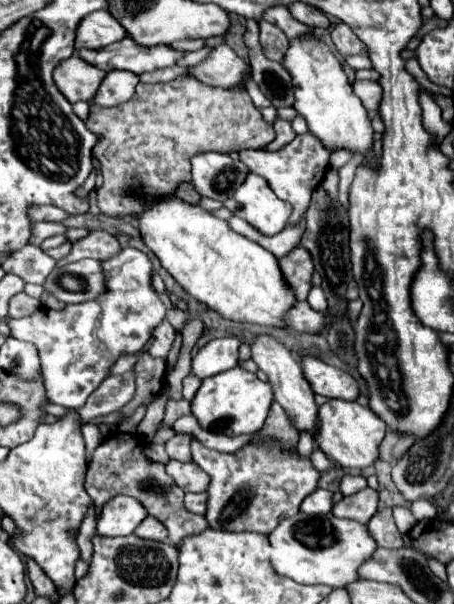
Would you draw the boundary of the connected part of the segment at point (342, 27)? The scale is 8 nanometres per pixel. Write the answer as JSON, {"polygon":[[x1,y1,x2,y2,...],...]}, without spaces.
{"polygon":[[341,21,335,25,331,37,333,37,333,43,335,43,337,51,339,51,343,57,355,55,355,53,359,53,359,55,365,55,365,53,367,53,365,47,363,47,363,43,361,43,361,41,357,39,357,35,349,29,349,25,345,25,345,23,341,23]]}

